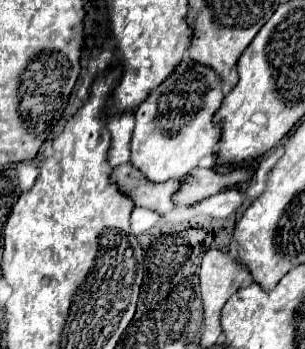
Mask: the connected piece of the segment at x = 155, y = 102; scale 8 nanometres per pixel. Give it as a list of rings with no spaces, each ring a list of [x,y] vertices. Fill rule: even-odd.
[[[191,60],[181,62],[177,70],[149,94],[135,112],[135,130],[131,138],[131,162],[149,182],[179,180],[197,168],[203,156],[213,154],[219,142],[219,128],[211,122],[223,100],[219,76]]]

